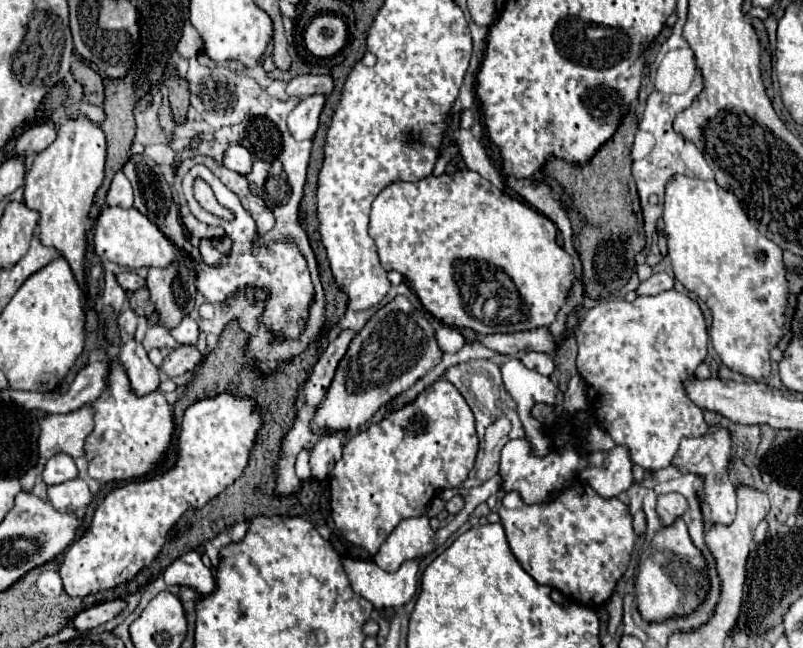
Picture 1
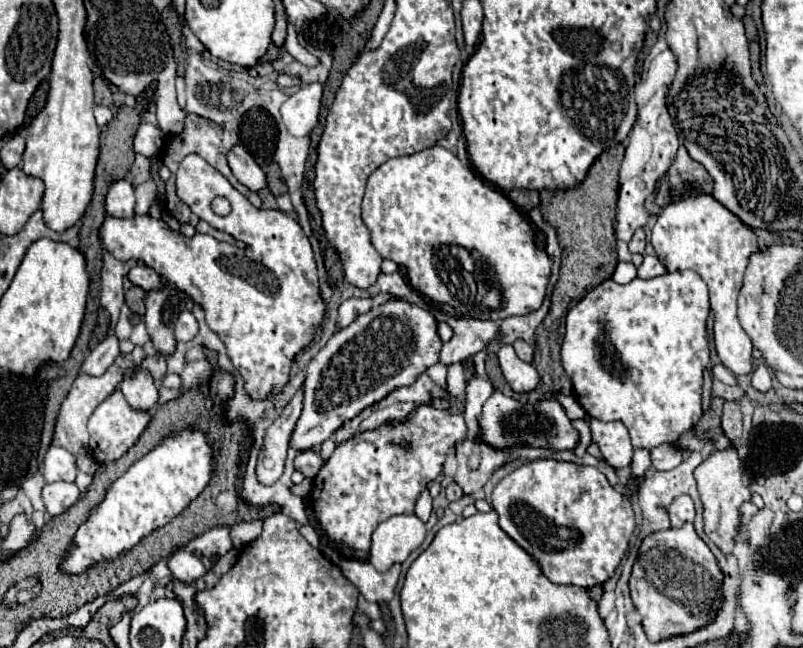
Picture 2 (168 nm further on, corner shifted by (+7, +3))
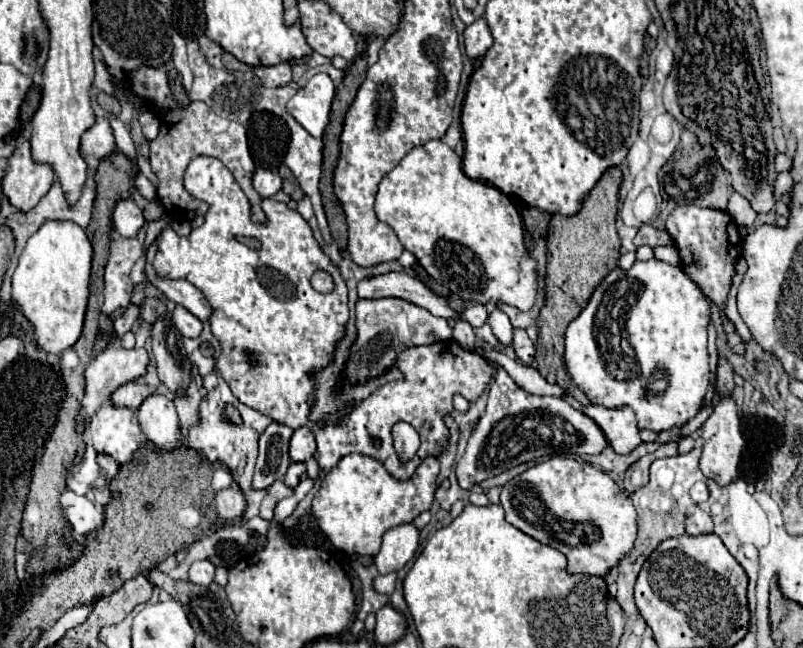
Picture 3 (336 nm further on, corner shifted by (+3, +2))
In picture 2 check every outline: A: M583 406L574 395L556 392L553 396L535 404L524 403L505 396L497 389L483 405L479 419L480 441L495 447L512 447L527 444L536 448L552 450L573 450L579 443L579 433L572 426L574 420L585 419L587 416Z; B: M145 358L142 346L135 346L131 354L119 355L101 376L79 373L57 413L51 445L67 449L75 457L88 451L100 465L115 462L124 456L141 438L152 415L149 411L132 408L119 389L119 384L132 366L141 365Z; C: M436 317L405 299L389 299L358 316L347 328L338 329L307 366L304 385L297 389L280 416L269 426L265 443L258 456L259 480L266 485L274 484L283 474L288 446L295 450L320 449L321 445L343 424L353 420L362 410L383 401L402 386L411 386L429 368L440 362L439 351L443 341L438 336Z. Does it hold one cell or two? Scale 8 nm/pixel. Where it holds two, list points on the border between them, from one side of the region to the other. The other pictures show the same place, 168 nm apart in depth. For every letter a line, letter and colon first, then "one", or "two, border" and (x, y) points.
A: two, border (553, 395), (563, 407), (571, 422)
B: two, border (118, 387), (88, 417), (88, 450)
C: two, border (302, 387), (302, 407), (292, 429), (289, 439), (290, 444)

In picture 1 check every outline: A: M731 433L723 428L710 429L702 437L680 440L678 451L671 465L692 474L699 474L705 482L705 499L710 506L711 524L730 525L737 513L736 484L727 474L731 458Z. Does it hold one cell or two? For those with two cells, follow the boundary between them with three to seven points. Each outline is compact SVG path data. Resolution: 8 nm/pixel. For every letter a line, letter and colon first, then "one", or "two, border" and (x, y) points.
A: one

